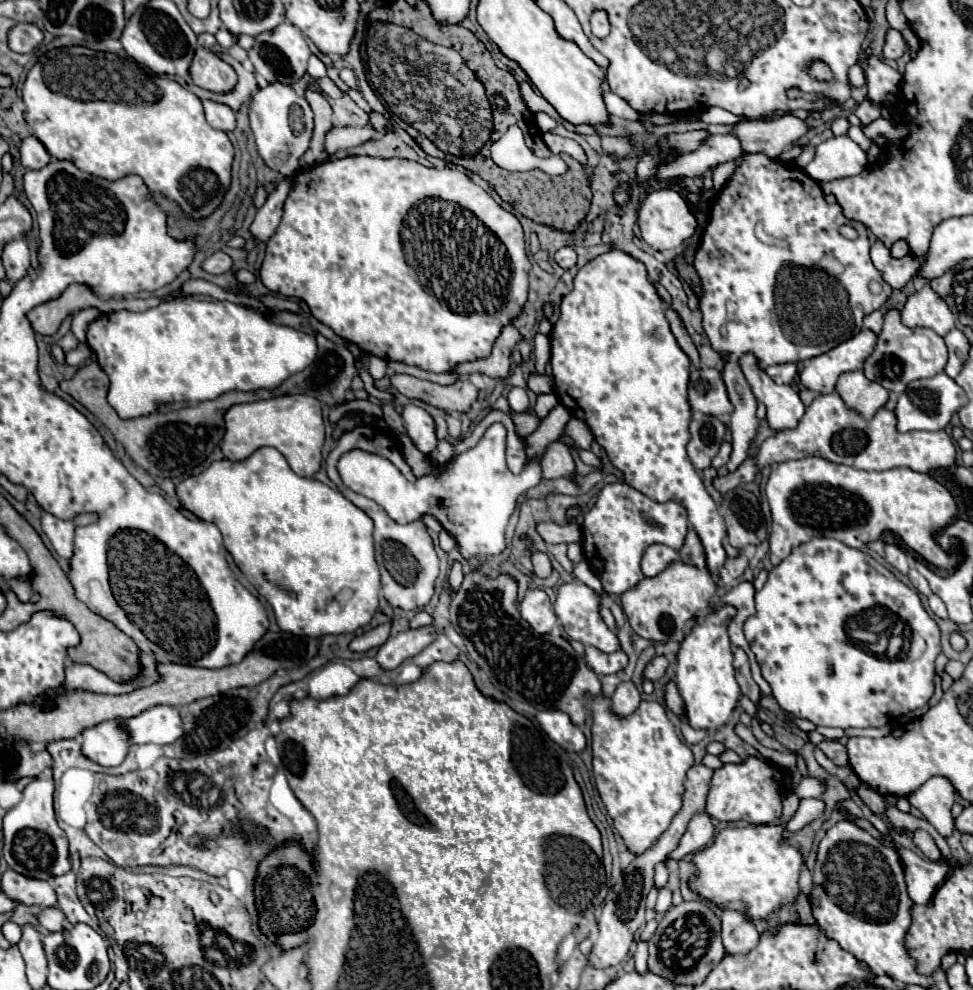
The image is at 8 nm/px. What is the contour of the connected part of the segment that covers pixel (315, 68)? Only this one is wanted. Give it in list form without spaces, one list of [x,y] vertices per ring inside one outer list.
[[[310,55],[310,61],[308,61],[308,73],[314,77],[314,79],[322,79],[326,75],[326,65],[316,57],[316,55]]]

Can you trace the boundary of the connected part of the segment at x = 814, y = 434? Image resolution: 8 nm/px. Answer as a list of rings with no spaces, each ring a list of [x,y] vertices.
[[[830,393],[830,395],[818,395],[812,401],[812,405],[806,407],[806,413],[796,429],[780,431],[774,437],[768,437],[760,445],[760,451],[754,461],[746,459],[736,471],[728,473],[726,477],[714,477],[712,485],[724,495],[742,483],[750,483],[754,479],[754,473],[762,469],[764,465],[782,463],[788,459],[800,459],[808,455],[824,457],[832,463],[844,463],[844,465],[864,469],[864,471],[886,471],[894,467],[910,467],[910,469],[926,473],[936,467],[954,465],[956,447],[954,447],[952,437],[946,431],[898,433],[896,417],[892,411],[880,409],[876,411],[872,419],[864,419],[856,411],[850,411],[842,403],[838,393]]]

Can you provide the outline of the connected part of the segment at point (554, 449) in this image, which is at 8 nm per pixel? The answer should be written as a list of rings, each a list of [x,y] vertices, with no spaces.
[[[558,439],[554,443],[550,443],[546,447],[546,453],[540,461],[544,477],[566,477],[566,479],[574,479],[576,475],[576,467],[570,455],[570,447]]]

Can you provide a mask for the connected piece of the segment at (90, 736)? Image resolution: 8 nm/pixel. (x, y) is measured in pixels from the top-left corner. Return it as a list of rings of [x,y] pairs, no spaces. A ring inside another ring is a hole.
[[[104,721],[82,733],[82,755],[102,767],[116,767],[124,761],[130,741],[118,721]]]

